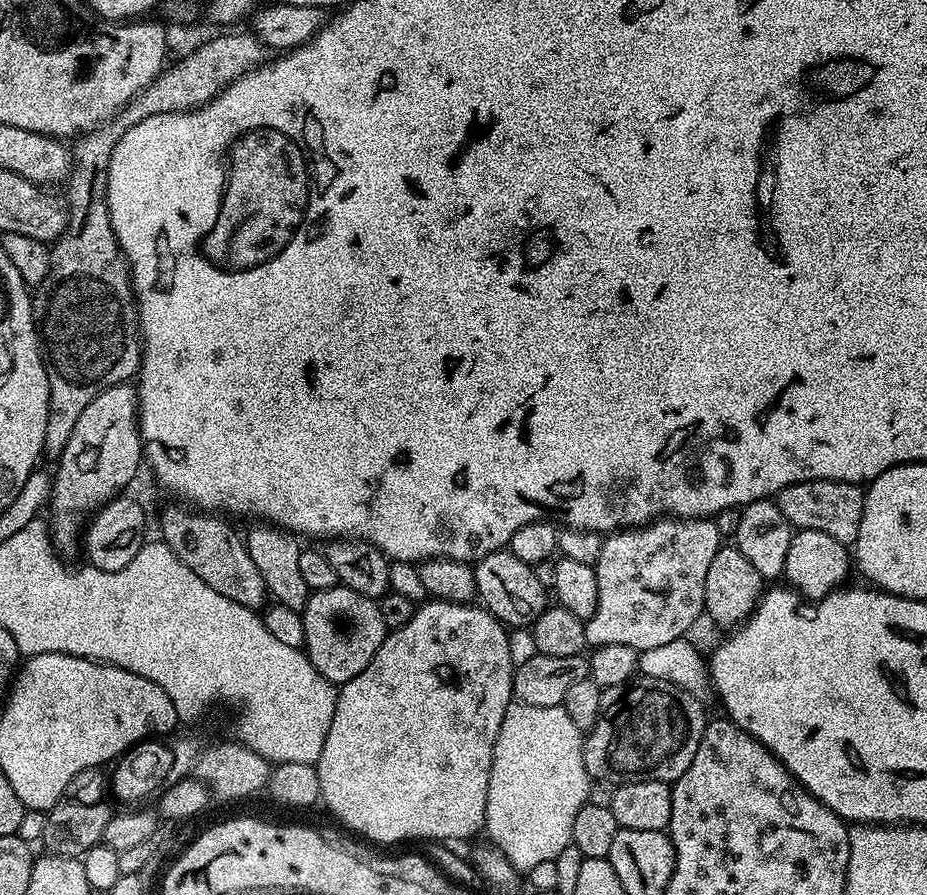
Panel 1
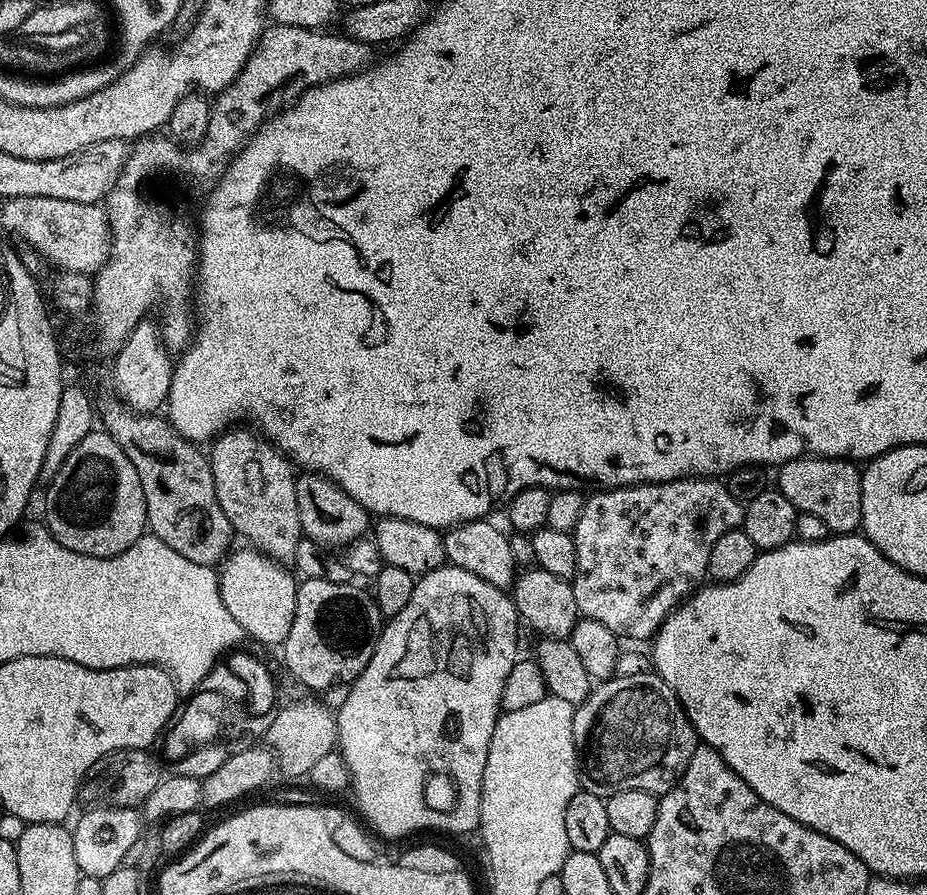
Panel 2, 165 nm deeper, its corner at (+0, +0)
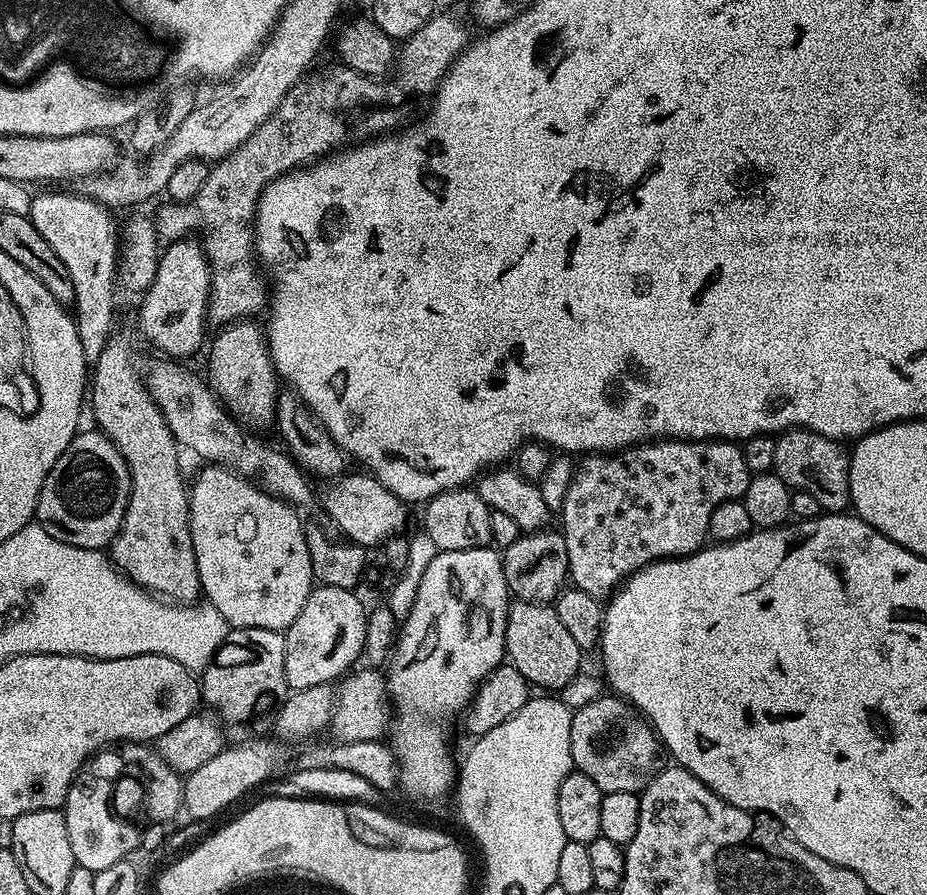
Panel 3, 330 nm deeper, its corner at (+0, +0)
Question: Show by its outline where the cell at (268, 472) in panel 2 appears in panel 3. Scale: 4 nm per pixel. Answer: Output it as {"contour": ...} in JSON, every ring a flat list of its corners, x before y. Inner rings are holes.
{"contour":[[237,322,235,324,226,324,219,329,220,332,216,337,211,337,208,352,208,376,212,390,222,401,225,409,233,417,249,416,252,420,264,420,275,417,276,415,276,398,278,395,278,377,276,367,272,361,272,353,268,346,268,337,265,329,260,328,256,322]]}

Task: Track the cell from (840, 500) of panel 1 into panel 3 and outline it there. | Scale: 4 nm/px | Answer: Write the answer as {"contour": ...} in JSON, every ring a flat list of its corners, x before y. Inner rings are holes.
{"contour":[[793,428,783,433,783,435,776,440,772,471,776,473,778,478,782,478,782,482,786,482,789,488,798,492,811,494,825,513,840,514,852,503,852,495,850,494,850,466,848,465,849,459,849,453,841,441,832,440,829,436,823,436,817,432,809,432,807,428]]}

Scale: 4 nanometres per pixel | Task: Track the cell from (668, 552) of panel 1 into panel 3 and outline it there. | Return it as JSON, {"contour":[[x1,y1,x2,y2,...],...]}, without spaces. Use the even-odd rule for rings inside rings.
{"contour":[[653,440,647,444,636,444,632,448,611,454,588,454,581,460,584,461,576,464,576,476,570,482,570,490,566,490,566,502,558,513,558,519,564,523,562,531,566,542,568,575,571,583,578,590,586,590,586,594,597,598,611,597,612,593,639,568,644,568,656,560,672,560,675,556,689,556,705,547,709,539,710,514,714,514,714,510,722,506,722,502,741,499,746,494,746,486,753,478,753,473,749,472,746,466,743,447,730,440]]}

